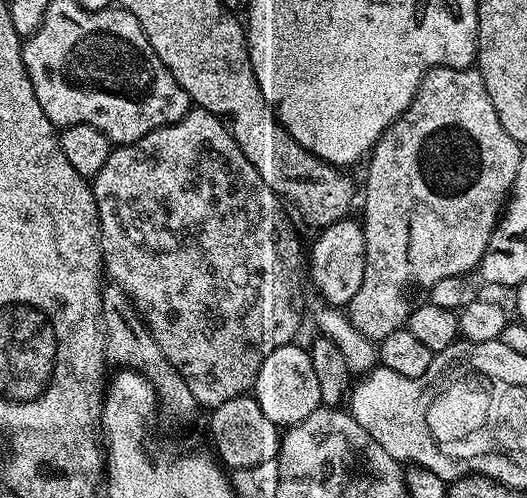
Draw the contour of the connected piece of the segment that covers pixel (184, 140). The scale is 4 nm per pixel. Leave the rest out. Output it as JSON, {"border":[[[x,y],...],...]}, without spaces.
{"border":[[[193,107],[178,122],[155,128],[150,134],[129,144],[113,147],[110,158],[106,158],[106,166],[98,170],[90,187],[96,199],[96,213],[100,223],[103,271],[107,279],[117,284],[136,305],[136,311],[152,331],[154,342],[158,342],[162,354],[166,354],[174,370],[178,370],[186,386],[190,386],[190,394],[194,394],[197,405],[205,404],[205,409],[211,410],[222,406],[222,402],[230,402],[230,398],[245,395],[255,385],[256,375],[265,358],[278,350],[278,346],[293,343],[297,339],[296,331],[300,328],[302,252],[300,256],[300,244],[280,213],[281,197],[272,192],[266,182],[262,182],[262,174],[250,166],[246,154],[242,154],[238,142],[234,142],[224,122],[205,108],[198,107]]]}

